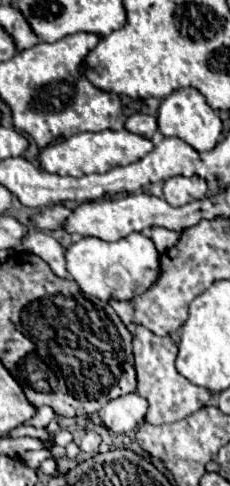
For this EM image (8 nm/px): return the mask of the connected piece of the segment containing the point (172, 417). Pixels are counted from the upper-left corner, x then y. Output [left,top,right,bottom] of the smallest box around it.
[133,326,209,424]

